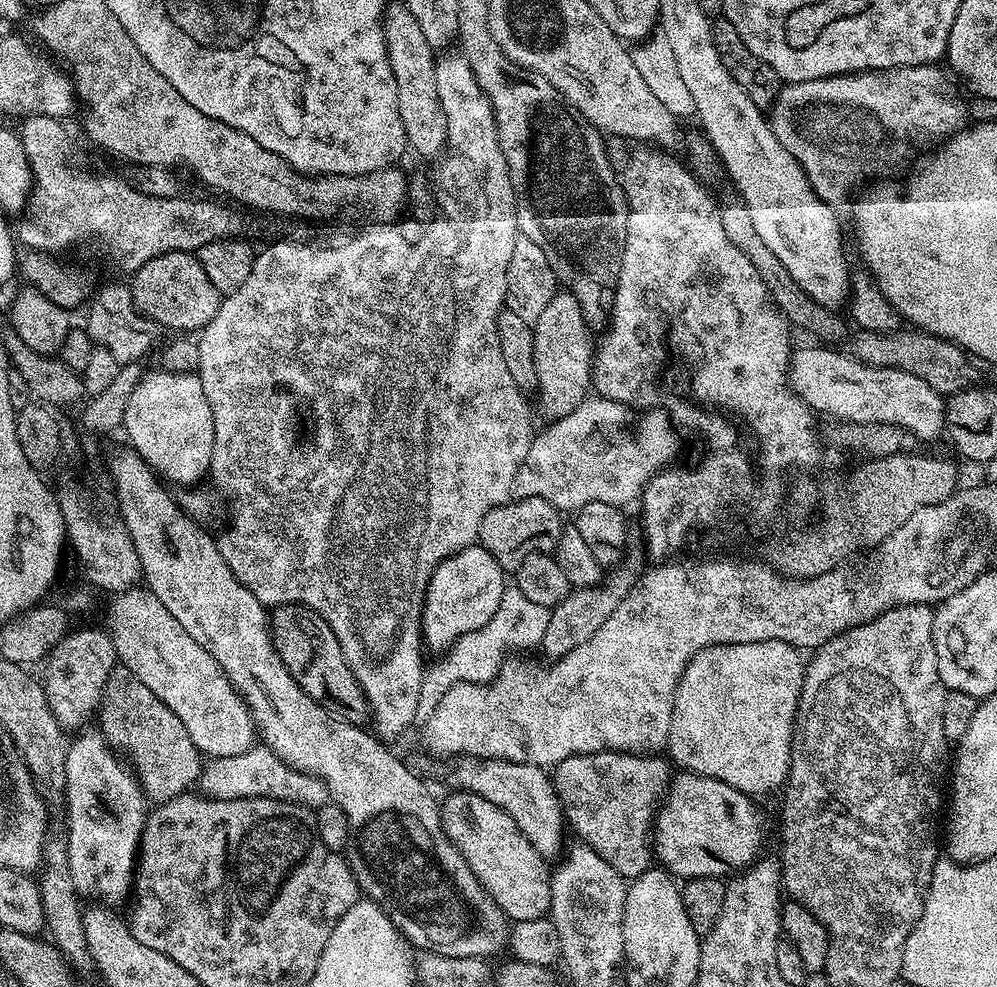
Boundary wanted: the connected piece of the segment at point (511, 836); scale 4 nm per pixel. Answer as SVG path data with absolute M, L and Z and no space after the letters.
M456 790L453 793L453 796L446 797L440 804L440 821L446 838L454 842L454 846L466 860L466 866L470 866L470 870L474 872L478 882L486 890L486 894L503 910L509 921L545 919L550 912L550 886L552 885L549 865L544 865L547 864L545 859L530 846L530 842L526 842L526 834L518 830L514 818L510 818L506 810L494 806L494 802L473 792Z

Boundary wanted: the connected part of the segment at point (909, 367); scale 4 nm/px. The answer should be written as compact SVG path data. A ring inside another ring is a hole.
M897 330L890 333L857 331L856 349L857 360L870 366L882 366L894 370L906 370L906 374L914 374L914 378L922 378L926 386L930 386L941 396L947 398L955 392L977 387L977 365L970 359L969 353L950 340L941 336L931 336L928 332L919 330Z

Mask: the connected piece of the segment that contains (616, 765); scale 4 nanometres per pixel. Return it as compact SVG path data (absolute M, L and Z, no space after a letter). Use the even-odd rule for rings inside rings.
M600 752L600 753L584 753L574 757L568 757L554 768L550 779L552 787L556 789L556 797L560 800L560 811L563 819L577 832L579 839L585 844L589 844L595 852L602 858L606 858L606 862L610 862L610 866L614 866L614 870L618 870L618 874L625 878L635 878L650 868L654 860L654 848L650 843L650 833L654 827L654 817L656 814L657 804L652 801L654 796L663 797L666 789L662 787L660 782L670 782L670 764L663 755L656 754L656 762L654 762L654 754L650 754L650 762L646 762L646 754L637 754L634 758L626 758L626 752Z

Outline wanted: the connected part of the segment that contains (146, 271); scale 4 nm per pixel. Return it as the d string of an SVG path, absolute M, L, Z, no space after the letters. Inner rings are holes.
M168 251L144 263L130 278L135 306L148 319L174 332L201 331L218 312L222 294L202 269L199 257L186 251Z

